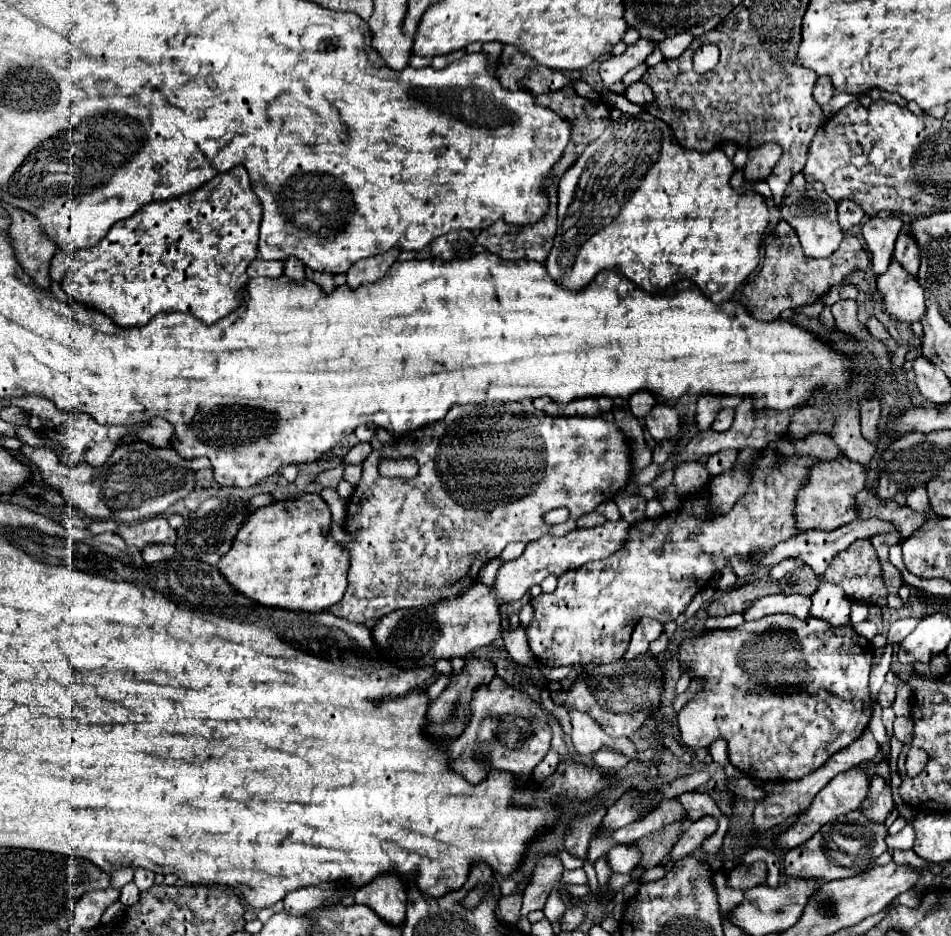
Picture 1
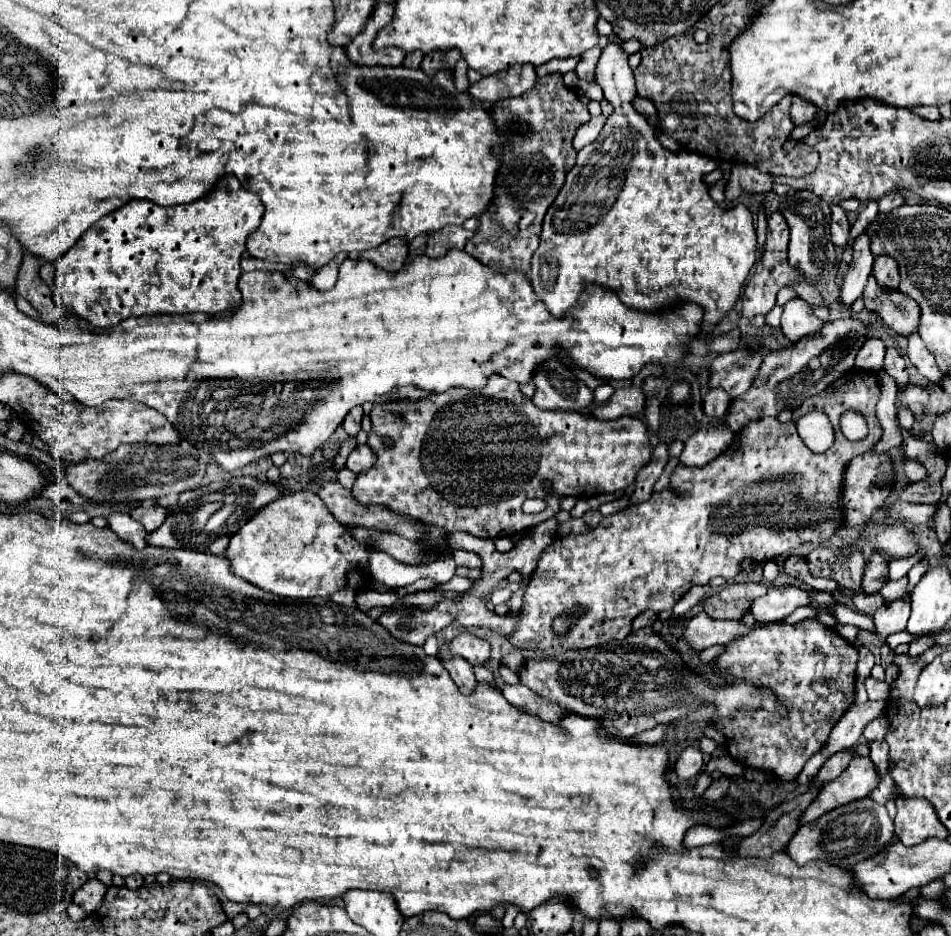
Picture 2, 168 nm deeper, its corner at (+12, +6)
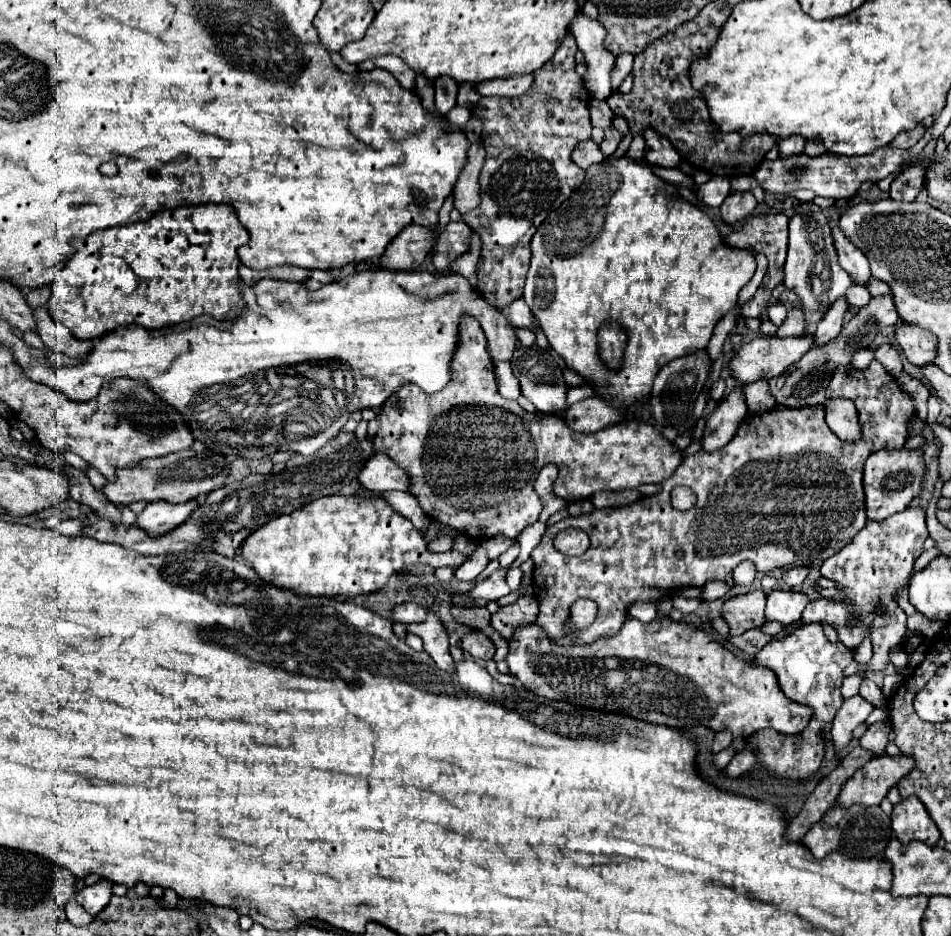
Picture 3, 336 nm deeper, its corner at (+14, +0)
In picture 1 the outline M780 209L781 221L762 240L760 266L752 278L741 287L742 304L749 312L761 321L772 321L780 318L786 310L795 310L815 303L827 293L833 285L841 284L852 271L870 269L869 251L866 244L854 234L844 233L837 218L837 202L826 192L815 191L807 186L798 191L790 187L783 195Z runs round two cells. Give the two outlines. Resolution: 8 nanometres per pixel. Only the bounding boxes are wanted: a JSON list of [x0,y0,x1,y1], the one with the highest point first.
[[778,186,845,258],[741,221,870,321]]

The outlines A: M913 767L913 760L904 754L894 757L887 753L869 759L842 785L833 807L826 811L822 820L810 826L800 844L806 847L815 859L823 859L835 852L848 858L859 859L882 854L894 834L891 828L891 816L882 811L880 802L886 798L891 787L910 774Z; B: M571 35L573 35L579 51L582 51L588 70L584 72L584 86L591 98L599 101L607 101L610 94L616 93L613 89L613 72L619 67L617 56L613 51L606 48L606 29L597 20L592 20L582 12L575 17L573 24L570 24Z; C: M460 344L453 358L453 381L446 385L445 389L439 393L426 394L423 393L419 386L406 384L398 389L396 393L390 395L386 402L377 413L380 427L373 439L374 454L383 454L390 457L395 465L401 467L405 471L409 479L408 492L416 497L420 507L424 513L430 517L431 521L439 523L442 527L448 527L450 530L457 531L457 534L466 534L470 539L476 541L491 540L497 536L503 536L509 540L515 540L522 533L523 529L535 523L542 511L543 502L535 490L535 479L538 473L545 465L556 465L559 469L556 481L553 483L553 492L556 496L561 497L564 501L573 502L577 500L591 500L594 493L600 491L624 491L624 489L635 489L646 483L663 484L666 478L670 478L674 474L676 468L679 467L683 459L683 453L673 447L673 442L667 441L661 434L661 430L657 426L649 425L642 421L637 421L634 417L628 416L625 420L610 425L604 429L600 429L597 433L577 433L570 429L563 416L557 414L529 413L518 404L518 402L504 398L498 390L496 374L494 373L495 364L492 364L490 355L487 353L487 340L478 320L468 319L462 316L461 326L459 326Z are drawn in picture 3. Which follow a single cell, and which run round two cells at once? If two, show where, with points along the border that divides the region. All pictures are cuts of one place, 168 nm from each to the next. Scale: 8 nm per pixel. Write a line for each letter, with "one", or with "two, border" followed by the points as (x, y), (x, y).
A: two, border (833, 806), (848, 807), (856, 803), (879, 806)
B: one
C: one

